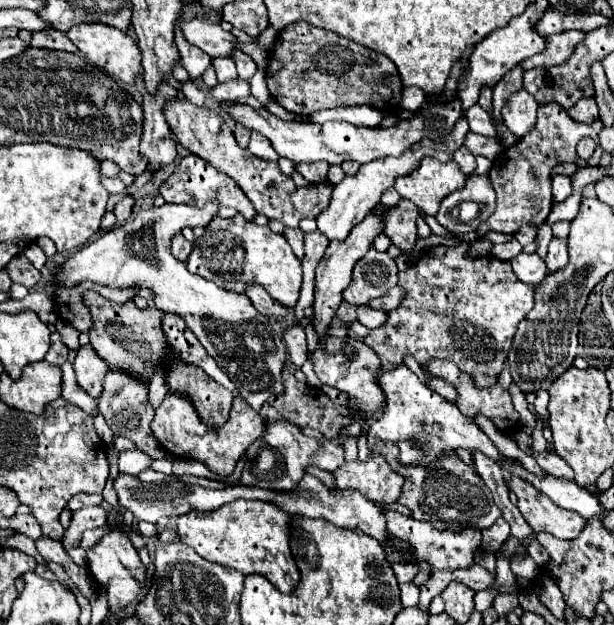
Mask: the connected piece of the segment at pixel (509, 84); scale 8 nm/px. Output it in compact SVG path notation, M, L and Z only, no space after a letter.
M514 67L508 75L502 77L502 81L494 87L494 99L492 99L492 119L502 121L500 109L506 105L508 97L522 89L522 67Z

